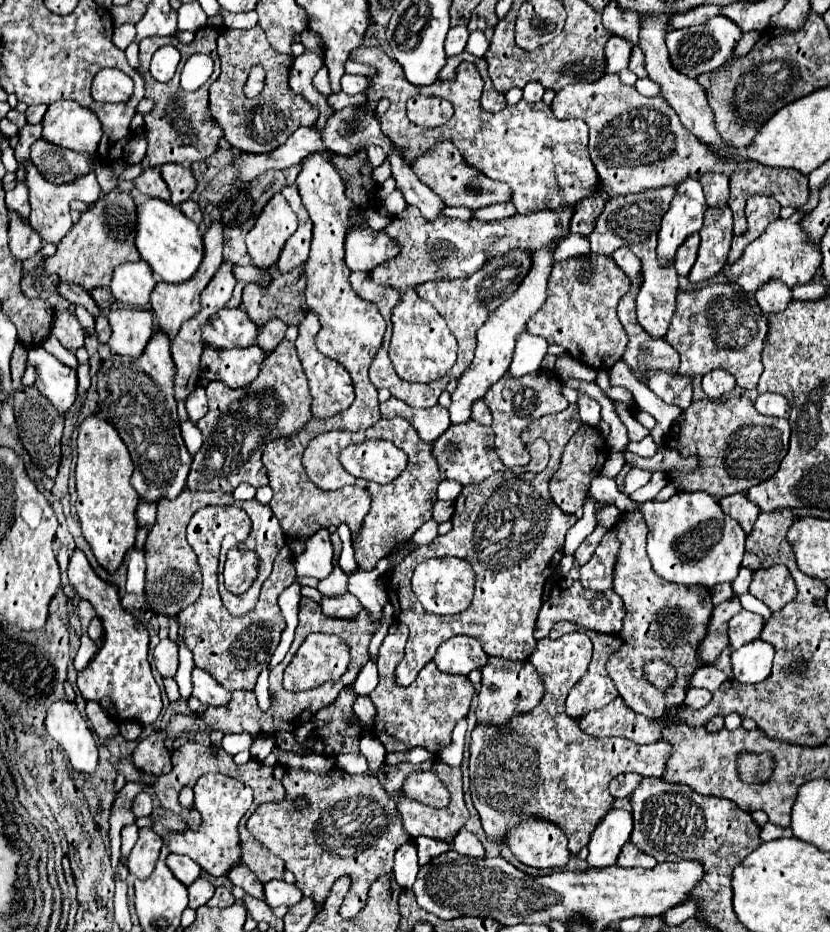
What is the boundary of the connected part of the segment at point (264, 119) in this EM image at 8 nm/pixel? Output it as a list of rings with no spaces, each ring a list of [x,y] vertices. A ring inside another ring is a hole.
[[[259,24],[251,30],[223,30],[217,40],[217,52],[221,58],[221,76],[209,86],[209,106],[213,118],[225,132],[225,140],[233,148],[243,152],[271,152],[299,126],[315,124],[315,108],[307,104],[303,96],[291,92],[287,84],[291,60],[271,48]],[[253,66],[261,66],[265,70],[265,86],[259,96],[247,98],[243,86]]]

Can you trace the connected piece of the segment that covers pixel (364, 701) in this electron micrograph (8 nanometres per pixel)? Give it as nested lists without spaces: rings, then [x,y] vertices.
[[[359,696],[359,700],[355,702],[355,714],[369,726],[369,730],[373,730],[375,728],[375,718],[377,718],[377,714],[375,714],[375,704],[371,702],[371,698],[369,696]]]

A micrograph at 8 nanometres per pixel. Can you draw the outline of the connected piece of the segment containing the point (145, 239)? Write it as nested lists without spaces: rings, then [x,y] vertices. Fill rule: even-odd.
[[[147,198],[137,202],[137,236],[135,246],[141,258],[151,266],[153,274],[163,282],[185,282],[189,280],[201,264],[203,256],[203,240],[199,228],[181,212],[179,206]]]

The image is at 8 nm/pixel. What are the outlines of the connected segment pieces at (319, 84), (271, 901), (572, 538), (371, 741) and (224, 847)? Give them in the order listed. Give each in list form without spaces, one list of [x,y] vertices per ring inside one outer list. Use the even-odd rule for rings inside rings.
[[[325,66],[315,74],[315,78],[313,78],[313,86],[315,86],[321,94],[325,94],[325,96],[331,94],[331,88],[329,88],[329,72],[327,72]]]
[[[271,880],[265,884],[265,902],[271,908],[277,908],[277,906],[291,908],[291,906],[299,904],[301,898],[303,898],[303,894],[295,884],[287,884],[283,880]]]
[[[587,498],[585,506],[583,506],[583,518],[579,518],[577,524],[567,532],[565,554],[573,554],[577,550],[577,546],[581,544],[581,540],[587,538],[595,530],[595,526],[597,526],[597,522],[595,522],[595,500]]]
[[[365,734],[365,736],[361,738],[359,748],[361,748],[361,754],[367,758],[369,772],[373,774],[375,770],[379,770],[379,766],[381,766],[381,764],[385,762],[385,758],[387,758],[387,750],[385,750],[383,742],[381,742],[379,738],[371,736],[371,734]]]
[[[203,774],[193,788],[194,805],[203,816],[203,824],[199,830],[177,832],[171,830],[167,834],[167,848],[175,854],[185,854],[193,858],[205,872],[213,876],[225,876],[241,856],[237,824],[241,816],[249,810],[253,792],[243,782],[223,776],[223,774]],[[223,778],[223,780],[221,780]]]

